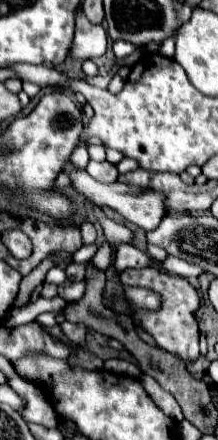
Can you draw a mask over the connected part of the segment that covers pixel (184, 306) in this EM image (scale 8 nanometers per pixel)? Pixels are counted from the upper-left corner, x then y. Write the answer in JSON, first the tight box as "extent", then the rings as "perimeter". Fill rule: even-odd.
{"extent":[120,268,200,364],"perimeter":[[[128,268],[124,272],[120,272],[120,282],[122,284],[130,284],[130,286],[146,286],[154,292],[158,292],[162,296],[162,308],[158,312],[134,312],[136,320],[144,326],[144,330],[156,340],[156,344],[178,356],[182,362],[190,364],[196,362],[200,356],[200,348],[198,348],[198,324],[194,318],[194,312],[200,306],[200,296],[198,292],[180,276],[172,276],[172,274],[162,274],[154,268]]]}

